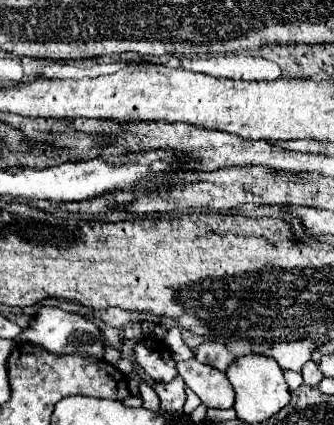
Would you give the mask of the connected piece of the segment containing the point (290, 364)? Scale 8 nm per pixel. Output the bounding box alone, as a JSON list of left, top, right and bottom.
[251,339,313,371]

